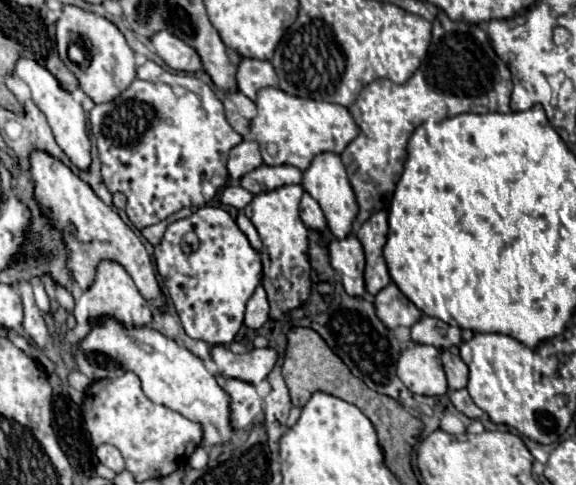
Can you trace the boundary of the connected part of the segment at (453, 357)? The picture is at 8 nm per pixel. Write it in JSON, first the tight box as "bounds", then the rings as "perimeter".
{"bounds":[441,350,467,392],"perimeter":[[[445,350],[441,354],[441,360],[443,360],[443,368],[445,368],[445,374],[447,374],[447,384],[449,384],[449,392],[455,392],[455,390],[461,390],[467,386],[467,366],[465,362],[457,356],[457,354],[451,354],[449,350]]]}

